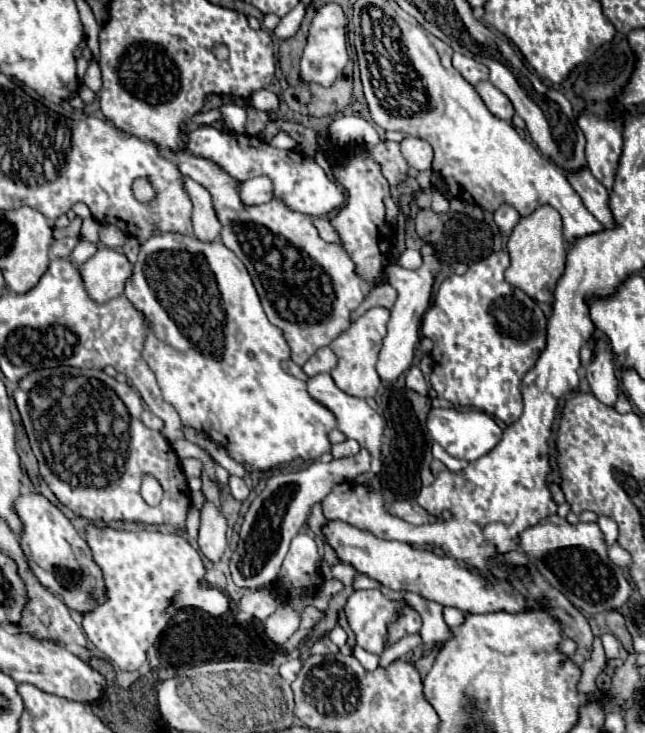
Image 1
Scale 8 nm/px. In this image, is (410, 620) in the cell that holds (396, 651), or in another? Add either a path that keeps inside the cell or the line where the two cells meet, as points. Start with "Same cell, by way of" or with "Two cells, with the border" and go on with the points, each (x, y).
Two cells, with the border (387, 646), (394, 645), (397, 641), (400, 641), (403, 637), (406, 637), (407, 635), (412, 635), (421, 631)

